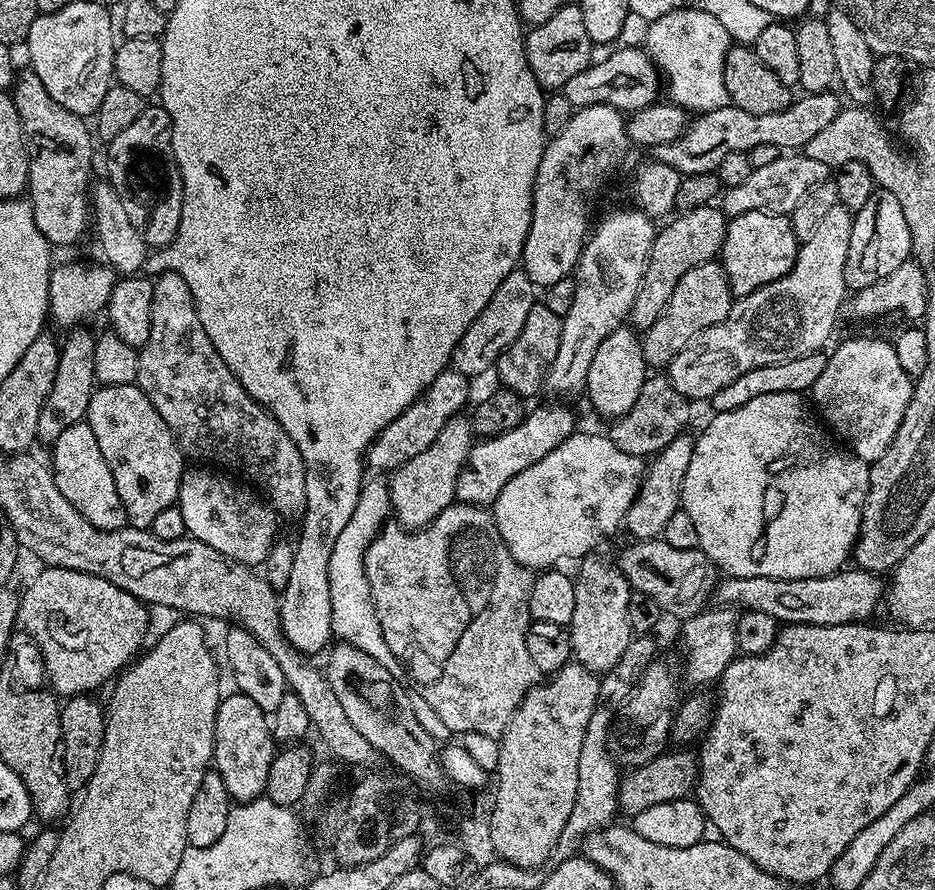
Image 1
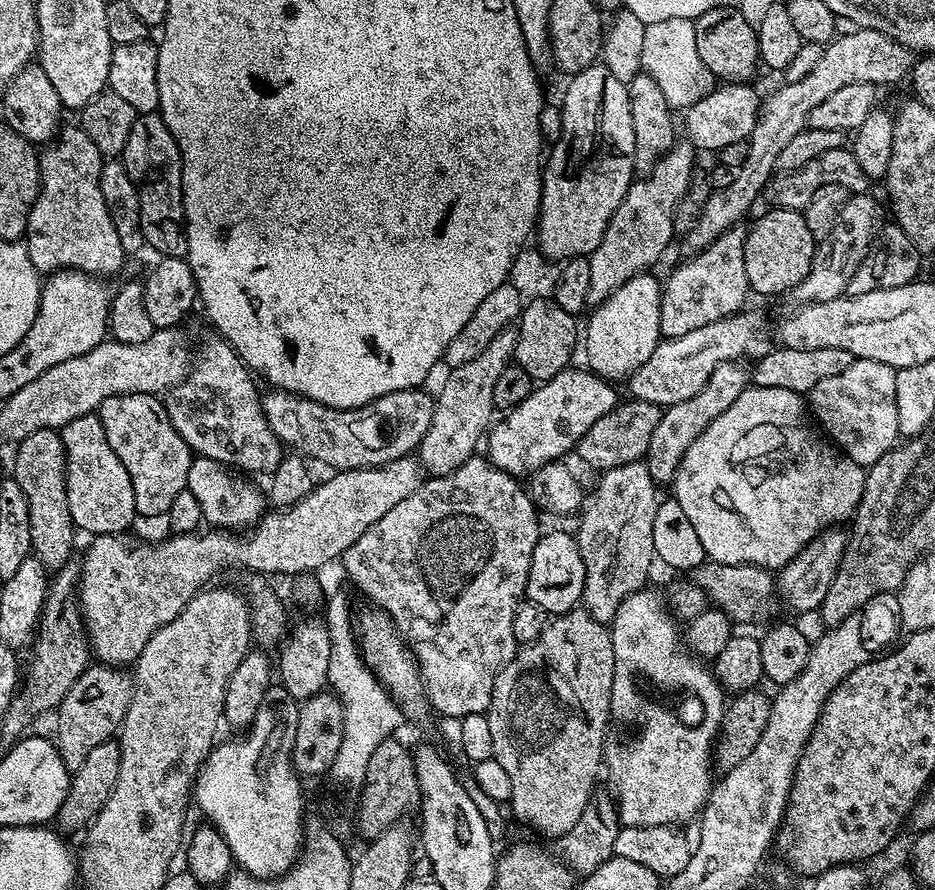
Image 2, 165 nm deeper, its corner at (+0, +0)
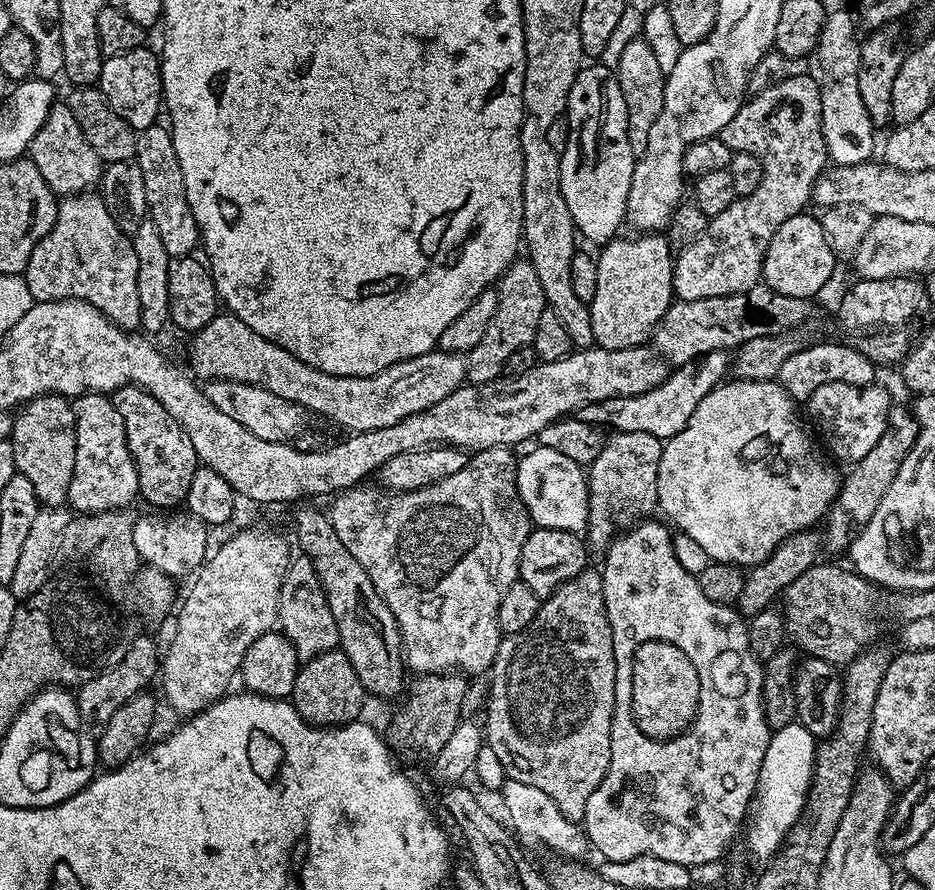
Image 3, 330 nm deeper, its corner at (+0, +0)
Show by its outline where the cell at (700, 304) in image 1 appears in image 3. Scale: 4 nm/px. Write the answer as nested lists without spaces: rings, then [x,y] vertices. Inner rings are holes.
[[[805,74],[798,78],[786,78],[786,82],[778,82],[774,86],[770,86],[766,90],[755,93],[751,98],[745,99],[741,104],[738,114],[734,114],[734,118],[730,118],[730,122],[726,122],[726,126],[718,135],[722,142],[726,142],[726,146],[730,146],[733,152],[745,152],[754,158],[758,158],[758,162],[762,166],[764,176],[760,179],[758,189],[759,199],[764,200],[780,200],[780,204],[752,204],[756,202],[737,202],[731,204],[727,210],[722,210],[722,214],[711,217],[709,219],[706,230],[694,242],[690,242],[690,246],[686,246],[686,250],[679,253],[675,257],[674,267],[672,270],[672,290],[676,300],[697,300],[698,298],[722,298],[730,294],[742,294],[746,290],[757,287],[761,283],[764,274],[764,255],[770,246],[770,238],[774,238],[774,234],[778,234],[778,226],[782,226],[782,222],[786,222],[786,218],[794,218],[801,215],[805,211],[804,207],[809,207],[812,191],[814,190],[814,182],[820,177],[826,165],[829,163],[828,147],[824,141],[822,134],[822,98],[820,97],[820,86],[815,79],[811,80],[811,75]]]

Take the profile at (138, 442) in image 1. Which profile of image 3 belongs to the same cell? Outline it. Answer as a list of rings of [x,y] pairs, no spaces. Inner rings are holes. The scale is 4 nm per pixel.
[[[133,384],[111,393],[110,399],[122,416],[128,449],[138,470],[142,500],[144,496],[145,502],[153,504],[151,507],[156,510],[172,510],[183,505],[188,499],[190,482],[196,473],[198,461],[194,446],[190,446],[190,438],[186,438],[182,426],[178,426],[178,422],[166,414],[158,398]]]

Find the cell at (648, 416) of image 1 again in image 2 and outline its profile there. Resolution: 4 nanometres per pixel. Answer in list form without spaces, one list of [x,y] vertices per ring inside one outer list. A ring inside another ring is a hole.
[[[628,398],[625,404],[624,401],[617,403],[610,414],[602,414],[602,418],[598,418],[598,422],[594,422],[594,426],[590,426],[586,434],[582,434],[574,449],[575,455],[580,455],[581,462],[589,464],[595,470],[626,466],[635,460],[644,460],[648,455],[650,437],[658,427],[661,411],[661,405],[635,398]]]

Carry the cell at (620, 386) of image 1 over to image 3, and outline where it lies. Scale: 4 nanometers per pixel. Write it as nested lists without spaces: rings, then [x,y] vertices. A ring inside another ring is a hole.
[[[632,234],[629,240],[613,238],[599,249],[598,290],[588,305],[594,344],[606,350],[630,350],[647,345],[656,325],[674,303],[674,253],[664,234]]]

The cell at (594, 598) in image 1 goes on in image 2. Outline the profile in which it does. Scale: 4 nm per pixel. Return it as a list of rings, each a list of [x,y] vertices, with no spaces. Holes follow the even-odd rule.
[[[635,460],[626,466],[605,468],[599,476],[600,481],[583,501],[584,517],[580,520],[580,532],[575,533],[575,538],[580,547],[582,562],[586,566],[583,611],[591,614],[598,622],[611,625],[614,614],[618,614],[618,606],[622,606],[627,596],[649,583],[648,575],[652,572],[652,564],[657,563],[654,550],[654,514],[658,503],[658,486],[650,478],[650,470],[644,460]]]

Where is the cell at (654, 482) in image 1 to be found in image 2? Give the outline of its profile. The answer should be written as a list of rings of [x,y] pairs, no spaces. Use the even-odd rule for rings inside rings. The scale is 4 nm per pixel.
[[[739,360],[722,362],[722,366],[714,369],[714,374],[694,394],[694,398],[686,398],[686,402],[669,404],[663,409],[658,418],[658,427],[654,429],[654,434],[650,437],[650,446],[646,463],[650,470],[650,478],[657,486],[671,485],[672,480],[676,477],[676,467],[682,462],[686,450],[690,450],[690,445],[694,443],[694,438],[722,414],[722,410],[727,410],[740,395],[750,386],[750,368],[747,363]]]

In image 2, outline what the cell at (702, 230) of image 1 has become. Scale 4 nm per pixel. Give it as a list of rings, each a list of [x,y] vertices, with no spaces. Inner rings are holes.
[[[858,28],[854,34],[845,37],[836,36],[832,43],[824,45],[822,58],[818,58],[814,70],[810,70],[810,74],[806,74],[806,78],[798,78],[798,82],[781,83],[781,88],[777,92],[770,93],[761,103],[760,113],[756,116],[756,125],[748,140],[750,154],[746,154],[746,162],[742,162],[742,166],[735,169],[736,177],[734,182],[730,182],[730,186],[712,191],[710,199],[706,201],[706,206],[702,206],[702,214],[698,214],[698,222],[694,222],[694,226],[690,226],[690,230],[682,237],[685,253],[701,252],[706,246],[715,242],[719,236],[726,234],[726,230],[730,230],[735,224],[739,224],[745,219],[743,216],[751,210],[752,203],[760,196],[760,191],[763,188],[765,191],[769,187],[770,181],[777,171],[778,154],[782,154],[782,149],[790,143],[790,138],[794,138],[794,134],[798,134],[802,129],[808,127],[810,110],[814,110],[814,106],[826,102],[826,98],[830,98],[830,94],[842,90],[842,86],[854,86],[855,84],[883,86],[883,84],[896,84],[899,80],[901,83],[907,77],[908,71],[911,70],[913,59],[914,53],[911,48],[898,42],[883,30]]]

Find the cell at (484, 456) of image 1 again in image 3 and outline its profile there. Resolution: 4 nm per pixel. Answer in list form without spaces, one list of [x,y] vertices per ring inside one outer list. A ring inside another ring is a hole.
[[[711,352],[669,371],[667,378],[658,386],[654,386],[654,390],[646,390],[644,394],[637,396],[606,398],[602,402],[587,404],[585,408],[579,409],[578,416],[587,424],[603,426],[617,432],[654,434],[654,438],[663,442],[683,430],[686,422],[690,422],[690,414],[698,410],[698,402],[702,402],[702,398],[706,398],[706,394],[710,394],[710,390],[714,390],[729,372],[729,353]]]

